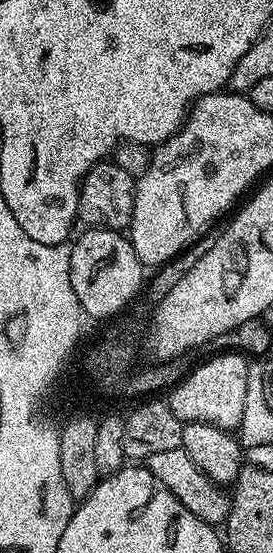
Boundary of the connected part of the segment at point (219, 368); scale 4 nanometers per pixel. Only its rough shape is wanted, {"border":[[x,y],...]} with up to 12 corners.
{"border":[[205,358],[166,402],[185,423],[235,432],[249,360]]}

